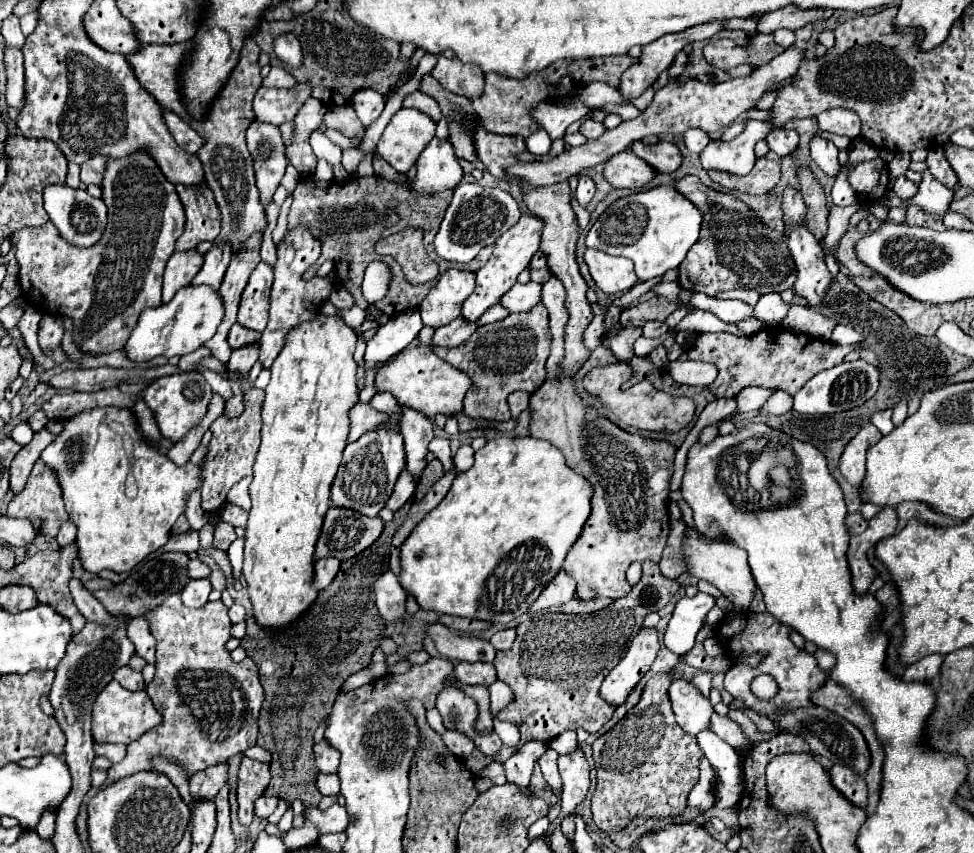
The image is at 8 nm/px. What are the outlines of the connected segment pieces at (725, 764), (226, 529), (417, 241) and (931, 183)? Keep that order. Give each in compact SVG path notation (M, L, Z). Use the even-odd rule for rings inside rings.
M704 731L696 739L698 739L698 745L704 749L706 759L718 773L716 807L718 809L734 809L744 791L744 785L742 785L744 769L742 769L738 753L712 731Z
M210 513L210 521L216 521L216 529L214 529L214 547L228 551L230 543L236 539L234 527L222 519L218 519L216 513Z
M410 227L376 243L376 253L392 255L402 265L404 277L410 285L428 283L436 279L439 273L438 264L432 262L424 251L422 237L424 231L420 227Z
M926 169L924 177L922 177L922 183L920 183L920 189L918 189L918 193L914 197L910 197L910 201L900 201L900 197L896 197L896 193L890 191L888 203L892 207L916 205L916 207L924 209L924 213L928 213L928 215L944 217L944 213L950 209L952 197L954 197L954 191L944 187L940 181L936 181Z

